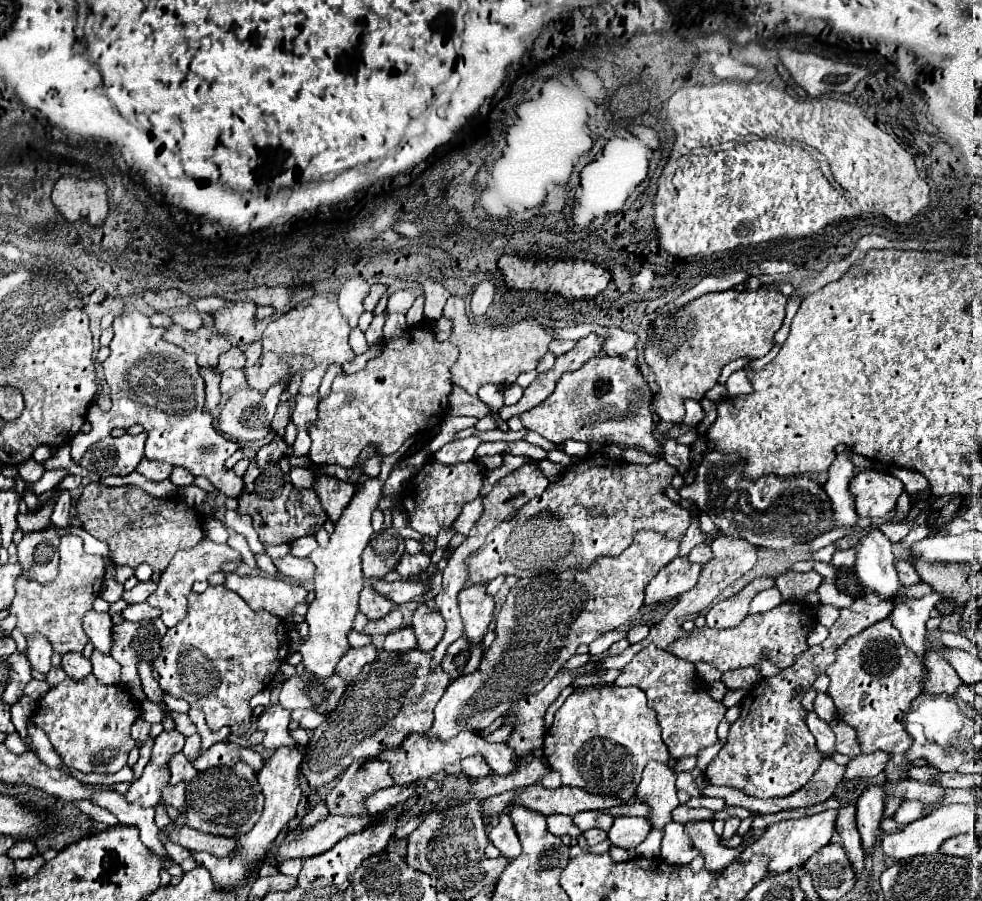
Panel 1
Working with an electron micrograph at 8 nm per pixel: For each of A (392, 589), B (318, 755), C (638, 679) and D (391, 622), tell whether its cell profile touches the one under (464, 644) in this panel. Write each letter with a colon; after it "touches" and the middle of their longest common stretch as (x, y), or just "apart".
A: apart
B: touches (446, 671)
C: apart
D: apart

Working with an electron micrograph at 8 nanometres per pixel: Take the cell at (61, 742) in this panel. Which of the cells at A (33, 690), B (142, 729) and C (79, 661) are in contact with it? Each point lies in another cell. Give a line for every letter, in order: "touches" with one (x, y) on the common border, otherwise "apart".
A: touches (43, 695)
B: touches (130, 730)
C: touches (80, 678)

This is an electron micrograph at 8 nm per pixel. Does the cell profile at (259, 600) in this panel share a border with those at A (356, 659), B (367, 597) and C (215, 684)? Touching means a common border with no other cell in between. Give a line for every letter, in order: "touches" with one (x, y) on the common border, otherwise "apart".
A: apart
B: apart
C: touches (249, 605)

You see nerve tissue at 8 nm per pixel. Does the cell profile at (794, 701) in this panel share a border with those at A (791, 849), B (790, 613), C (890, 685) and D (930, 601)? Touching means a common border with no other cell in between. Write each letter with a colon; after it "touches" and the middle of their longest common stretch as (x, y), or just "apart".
A: apart
B: touches (787, 667)
C: touches (854, 636)
D: touches (893, 609)

